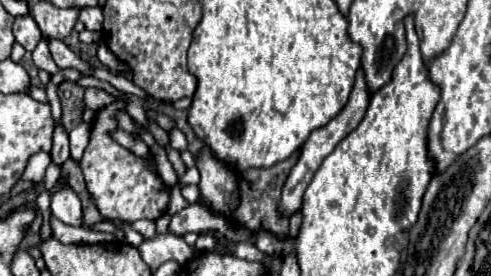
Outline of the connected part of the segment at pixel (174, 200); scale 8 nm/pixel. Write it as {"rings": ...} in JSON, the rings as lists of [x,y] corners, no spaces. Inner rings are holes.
{"rings":[[[171,186],[171,200],[169,200],[169,210],[167,212],[175,214],[175,212],[179,212],[185,206],[187,206],[187,200],[181,196],[179,186]]]}

